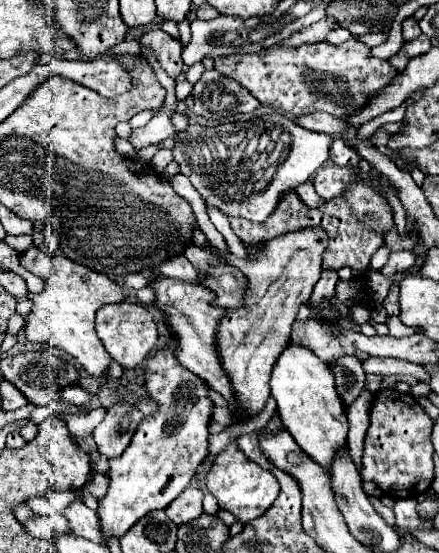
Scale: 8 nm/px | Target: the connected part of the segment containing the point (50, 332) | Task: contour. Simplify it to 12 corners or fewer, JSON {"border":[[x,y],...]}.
{"border":[[39,247],[21,265],[43,279],[25,335],[69,353],[91,377],[113,359],[95,311],[125,301],[113,279]]}

